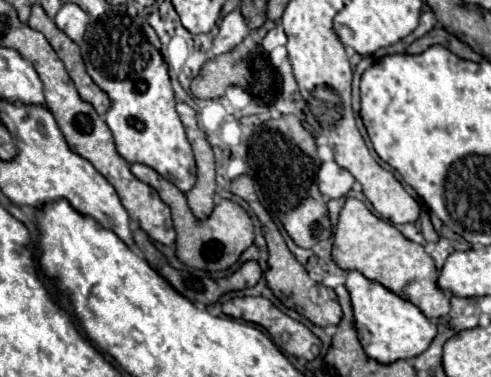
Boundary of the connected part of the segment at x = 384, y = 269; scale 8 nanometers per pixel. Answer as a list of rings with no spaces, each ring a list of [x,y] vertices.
[[[348,198],[344,208],[340,210],[340,220],[336,226],[336,234],[334,234],[334,248],[332,248],[332,256],[334,262],[342,268],[342,270],[358,270],[362,272],[368,280],[376,280],[382,286],[386,286],[388,290],[396,292],[402,298],[408,298],[410,302],[418,304],[418,308],[428,316],[428,318],[438,318],[438,316],[446,316],[450,312],[450,300],[446,296],[446,292],[440,292],[440,286],[436,284],[438,280],[438,270],[436,264],[432,260],[432,256],[424,250],[422,244],[416,244],[408,238],[402,236],[402,232],[398,228],[394,228],[394,224],[374,216],[360,200],[356,198]]]

